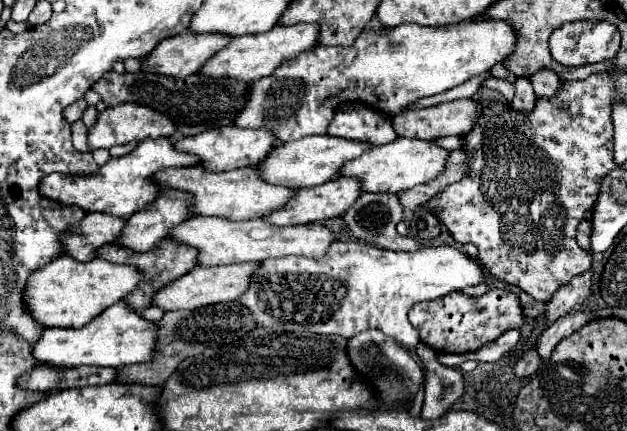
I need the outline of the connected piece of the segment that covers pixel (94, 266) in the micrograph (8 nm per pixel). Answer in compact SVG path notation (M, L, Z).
M68 255L38 269L32 279L28 279L28 309L46 327L84 327L88 321L98 317L110 305L122 301L128 293L136 289L144 273L132 265L118 265L104 259L94 259L80 263Z

